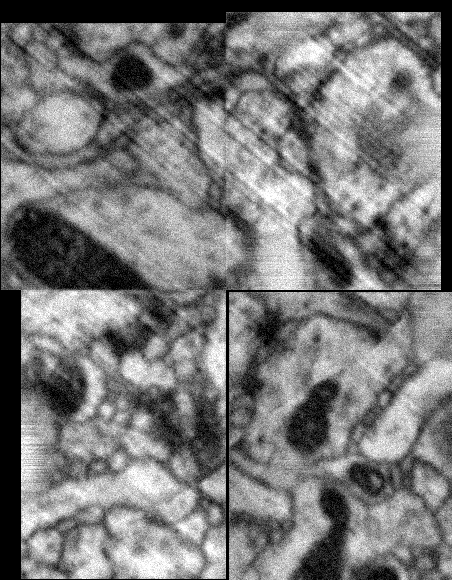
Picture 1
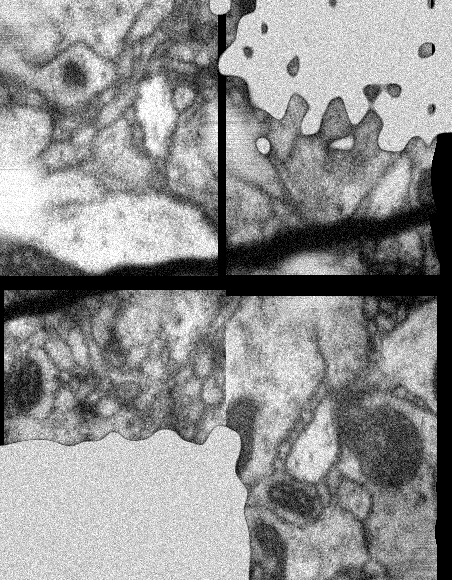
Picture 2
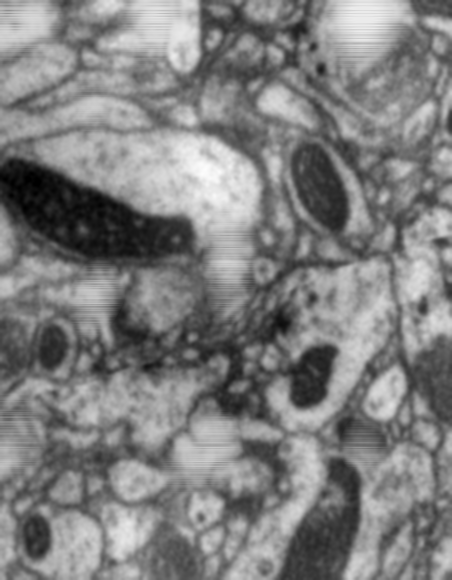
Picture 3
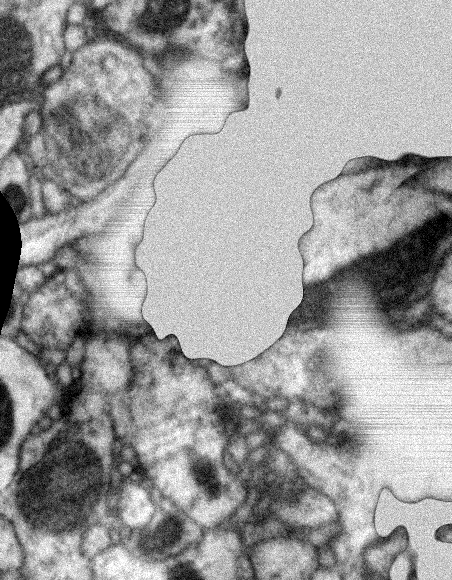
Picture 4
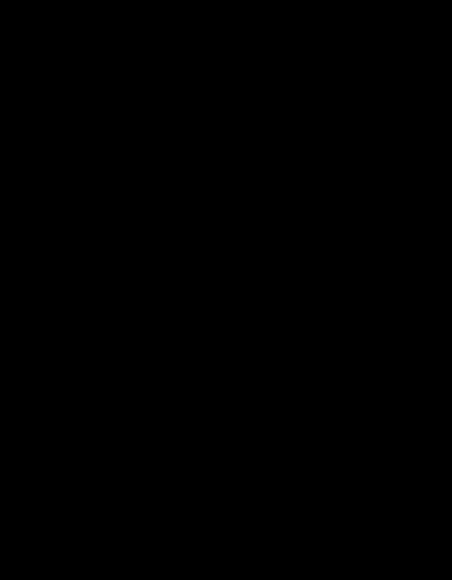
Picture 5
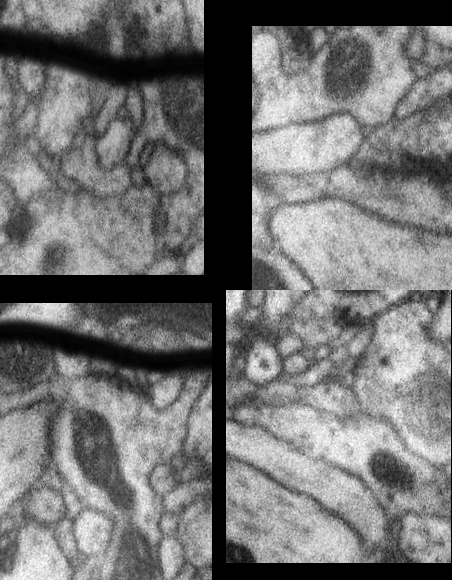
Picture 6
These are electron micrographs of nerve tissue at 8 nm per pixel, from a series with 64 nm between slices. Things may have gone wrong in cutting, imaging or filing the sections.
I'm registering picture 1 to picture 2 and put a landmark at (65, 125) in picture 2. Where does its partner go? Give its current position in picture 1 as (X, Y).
(119, 118)

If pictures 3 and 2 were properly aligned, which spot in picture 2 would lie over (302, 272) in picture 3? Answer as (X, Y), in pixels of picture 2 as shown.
(256, 301)

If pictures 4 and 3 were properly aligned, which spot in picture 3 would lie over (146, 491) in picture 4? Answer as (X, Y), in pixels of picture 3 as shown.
(371, 391)

